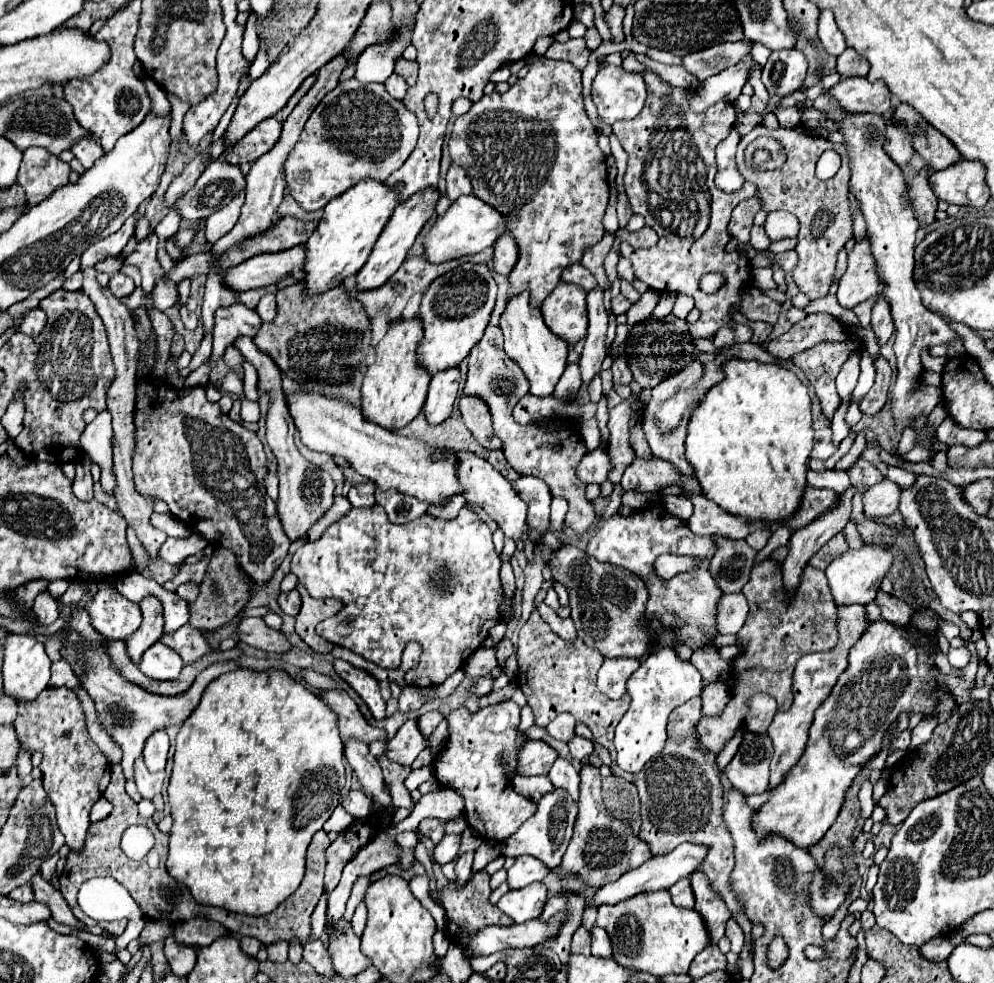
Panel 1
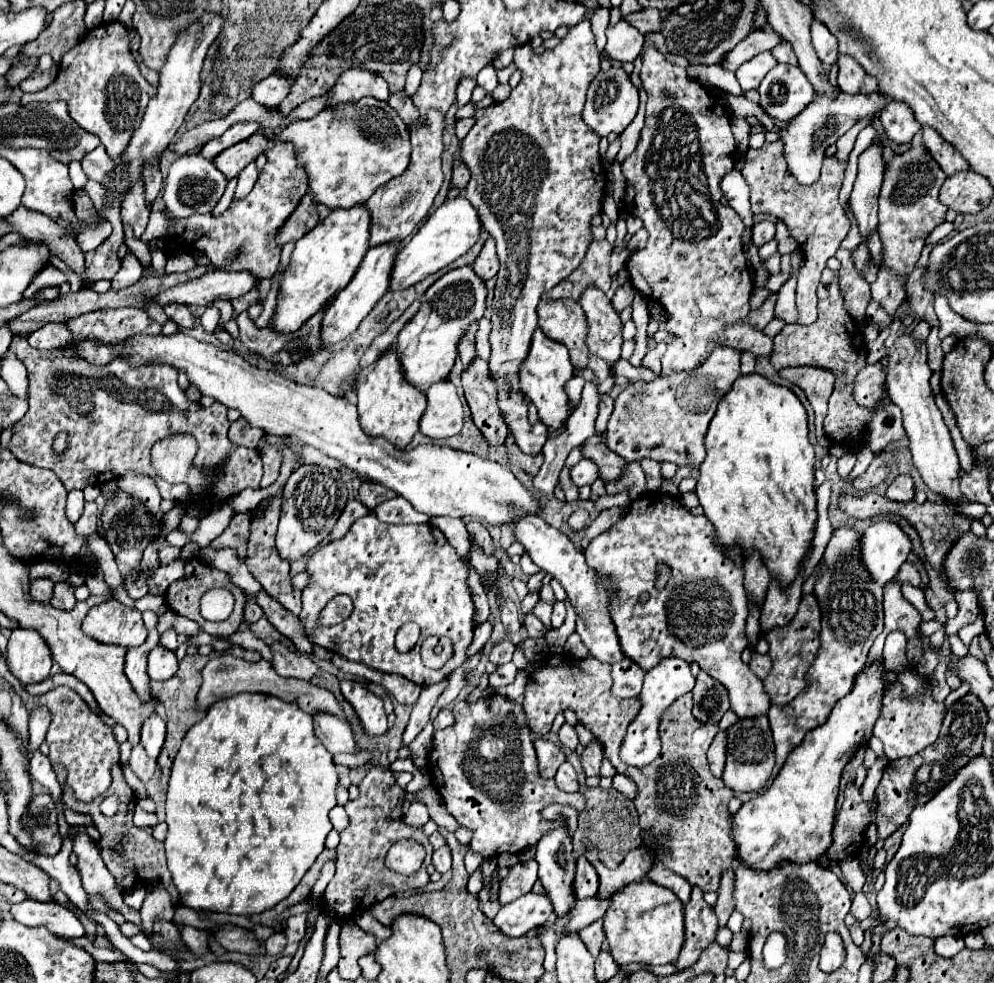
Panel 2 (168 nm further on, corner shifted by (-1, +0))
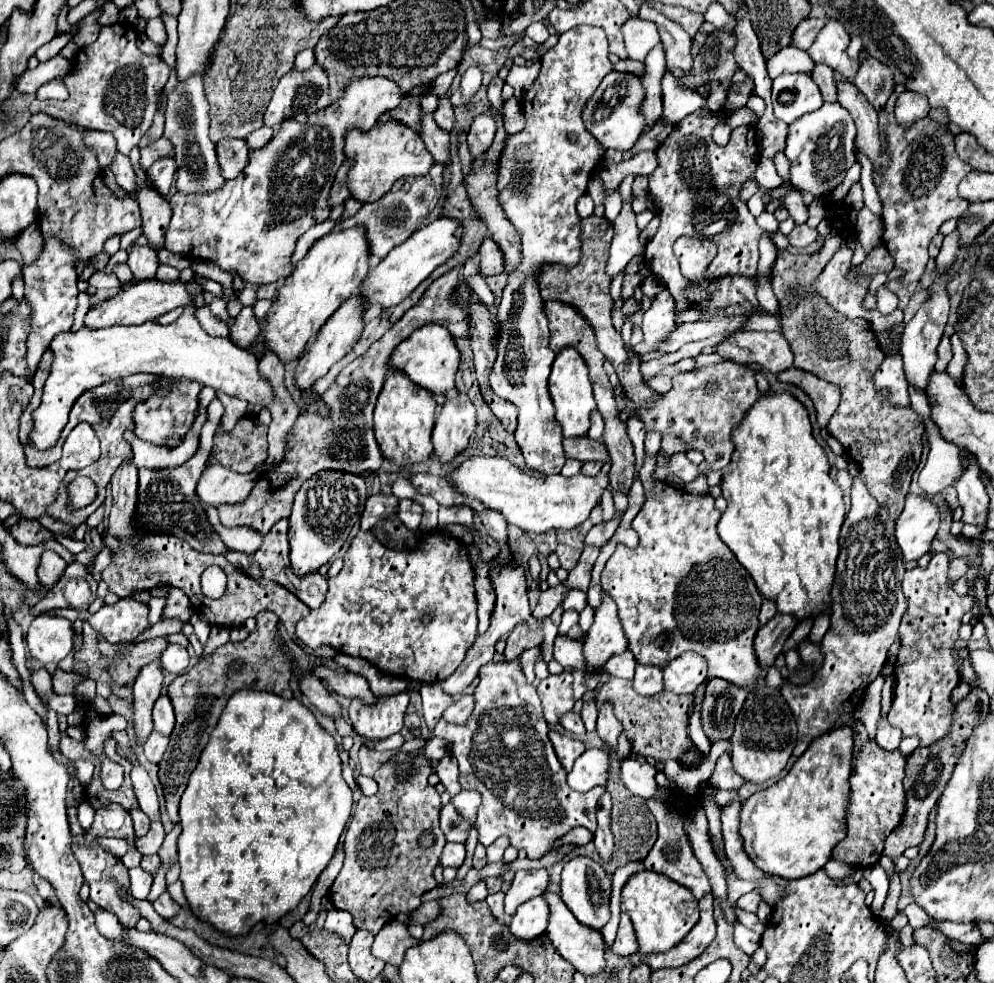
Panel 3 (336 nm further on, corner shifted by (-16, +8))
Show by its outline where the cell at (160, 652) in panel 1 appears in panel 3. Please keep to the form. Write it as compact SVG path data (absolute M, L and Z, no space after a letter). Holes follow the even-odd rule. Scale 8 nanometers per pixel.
M170 644L162 654L162 668L172 674L184 674L188 668L188 650L178 644Z

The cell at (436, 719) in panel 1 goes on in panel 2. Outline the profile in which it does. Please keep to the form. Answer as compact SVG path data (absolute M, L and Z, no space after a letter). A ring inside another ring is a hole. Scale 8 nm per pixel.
M443 708L439 714L437 714L437 718L433 720L433 726L435 726L435 730L441 730L441 728L447 728L447 726L451 726L455 722L455 718L453 718L453 712L449 710L449 708Z

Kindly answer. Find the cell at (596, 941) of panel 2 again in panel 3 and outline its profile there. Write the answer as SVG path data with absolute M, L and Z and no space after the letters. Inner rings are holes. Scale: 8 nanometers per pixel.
M628 914L620 916L620 926L618 926L618 936L614 940L612 952L618 956L630 956L634 952L638 952L638 942L636 942L636 934L632 928L632 922L628 918Z

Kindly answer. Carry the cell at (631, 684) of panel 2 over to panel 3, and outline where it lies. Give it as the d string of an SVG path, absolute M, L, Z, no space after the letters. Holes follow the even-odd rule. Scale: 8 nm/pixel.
M636 666L636 676L634 676L634 690L638 694L658 694L664 690L662 682L662 670L656 666Z

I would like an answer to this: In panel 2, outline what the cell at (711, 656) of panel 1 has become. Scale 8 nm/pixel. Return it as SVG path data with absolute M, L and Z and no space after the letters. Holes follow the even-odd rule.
M703 670L697 674L697 684L693 688L693 714L701 722L719 722L729 710L729 694L721 682L709 678Z

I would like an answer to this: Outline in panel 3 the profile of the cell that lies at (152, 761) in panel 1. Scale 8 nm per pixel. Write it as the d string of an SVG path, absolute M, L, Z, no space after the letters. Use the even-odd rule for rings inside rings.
M162 694L156 704L154 704L154 710L152 710L152 720L154 720L154 730L164 734L164 736L170 736L172 728L174 728L174 708L172 708L172 702L166 694Z

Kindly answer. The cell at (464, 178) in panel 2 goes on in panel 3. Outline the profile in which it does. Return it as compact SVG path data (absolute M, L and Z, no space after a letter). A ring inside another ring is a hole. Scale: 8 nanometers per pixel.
M488 112L478 114L472 120L472 126L468 132L468 146L470 146L470 152L474 158L478 158L480 154L484 154L490 148L494 134L496 134L496 120L492 114L488 114Z

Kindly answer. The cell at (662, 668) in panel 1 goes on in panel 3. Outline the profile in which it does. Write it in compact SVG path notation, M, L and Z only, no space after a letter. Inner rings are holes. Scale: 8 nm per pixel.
M682 654L664 668L664 686L674 694L694 694L706 680L708 664L700 654Z

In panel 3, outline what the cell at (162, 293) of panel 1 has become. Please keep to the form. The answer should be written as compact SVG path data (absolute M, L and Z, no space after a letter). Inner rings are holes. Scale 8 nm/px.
M208 306L198 308L198 310L196 310L196 318L200 320L202 328L204 328L208 334L212 334L212 336L220 336L220 338L228 336L228 324L226 324L224 320L220 320L218 316L214 316L214 314L210 312Z

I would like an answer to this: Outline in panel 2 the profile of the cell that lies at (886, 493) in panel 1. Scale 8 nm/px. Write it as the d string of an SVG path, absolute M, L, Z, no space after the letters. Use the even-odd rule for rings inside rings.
M897 476L885 490L885 498L893 502L909 502L913 500L913 490L915 488L913 488L911 476Z

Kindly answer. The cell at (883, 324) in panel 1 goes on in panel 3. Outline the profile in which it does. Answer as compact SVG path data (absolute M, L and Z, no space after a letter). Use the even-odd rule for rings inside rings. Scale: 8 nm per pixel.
M928 116L916 120L912 126L888 124L884 152L890 156L888 168L884 168L884 172L872 172L882 202L882 244L892 254L896 268L906 272L900 278L902 284L910 284L920 280L928 262L928 244L940 224L958 218L968 208L968 202L958 196L958 184L972 168L958 158L954 134L948 126L942 126Z

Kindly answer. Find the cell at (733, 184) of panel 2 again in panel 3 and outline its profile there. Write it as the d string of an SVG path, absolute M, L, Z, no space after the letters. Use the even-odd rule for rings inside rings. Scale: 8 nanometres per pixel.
M762 212L762 214L756 218L756 224L760 224L760 228L762 228L764 232L776 232L776 230L778 230L776 218L774 218L772 214L768 214L768 212Z

